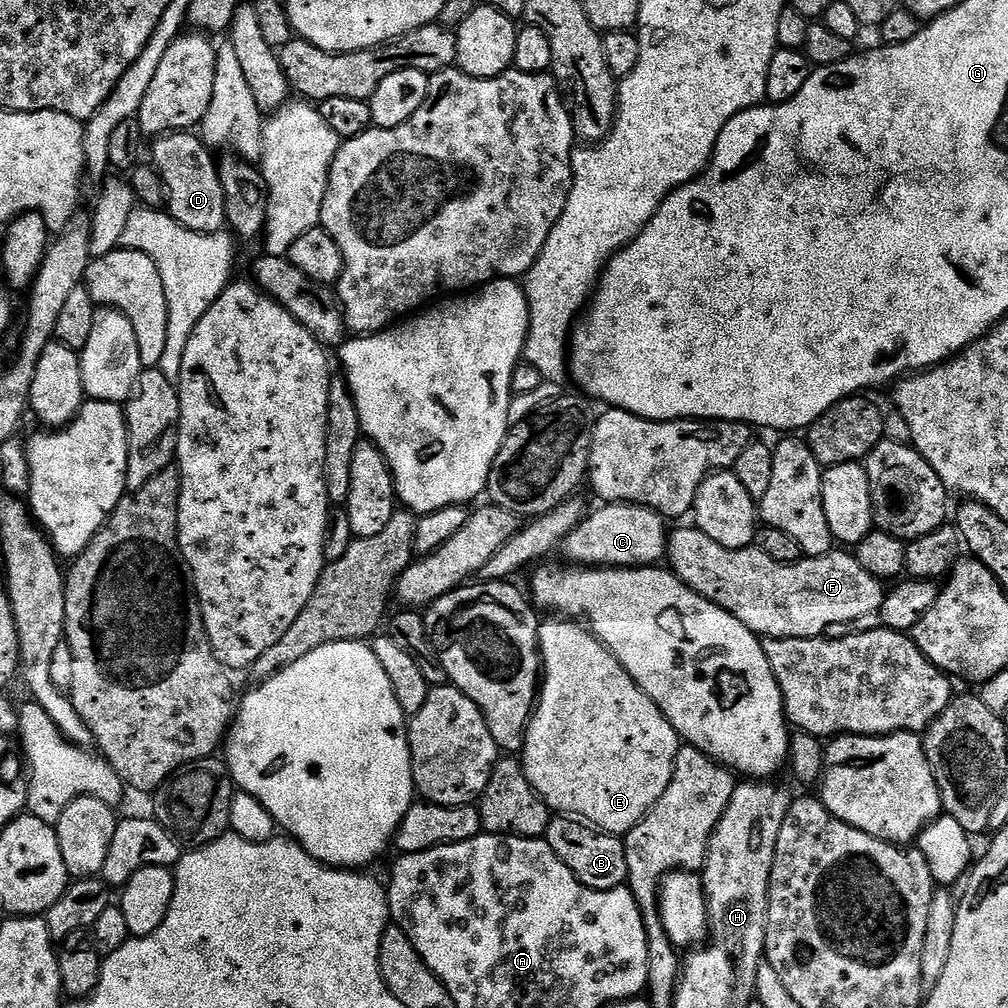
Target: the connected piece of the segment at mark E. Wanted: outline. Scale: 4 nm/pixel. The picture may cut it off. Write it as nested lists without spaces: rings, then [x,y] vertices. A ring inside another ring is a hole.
[[[572,618],[550,619],[554,620],[545,619],[540,625],[542,683],[538,689],[536,707],[532,710],[532,720],[528,724],[524,739],[522,753],[524,773],[530,786],[534,786],[534,790],[542,797],[553,813],[567,814],[586,820],[589,824],[594,824],[602,829],[603,832],[626,834],[650,811],[654,802],[658,802],[658,798],[662,798],[662,794],[666,794],[666,786],[670,786],[670,778],[674,774],[676,756],[680,753],[682,741],[677,736],[674,726],[670,726],[670,722],[662,714],[662,710],[658,710],[655,702],[638,687],[634,678],[630,678],[628,671],[618,662],[618,658],[614,658],[614,654],[591,630]]]

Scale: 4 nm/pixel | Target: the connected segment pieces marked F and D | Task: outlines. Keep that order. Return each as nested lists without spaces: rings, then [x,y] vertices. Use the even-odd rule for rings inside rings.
[[[695,526],[671,533],[666,564],[690,591],[734,614],[757,636],[770,640],[824,636],[830,626],[879,612],[886,595],[885,581],[874,578],[851,551],[833,550],[824,556],[802,558],[796,564],[779,564],[755,546],[718,546],[710,534]]]
[[[191,131],[170,132],[151,141],[150,163],[164,180],[166,211],[182,226],[195,232],[219,232],[226,224],[226,202],[222,194],[217,157],[199,135]]]

